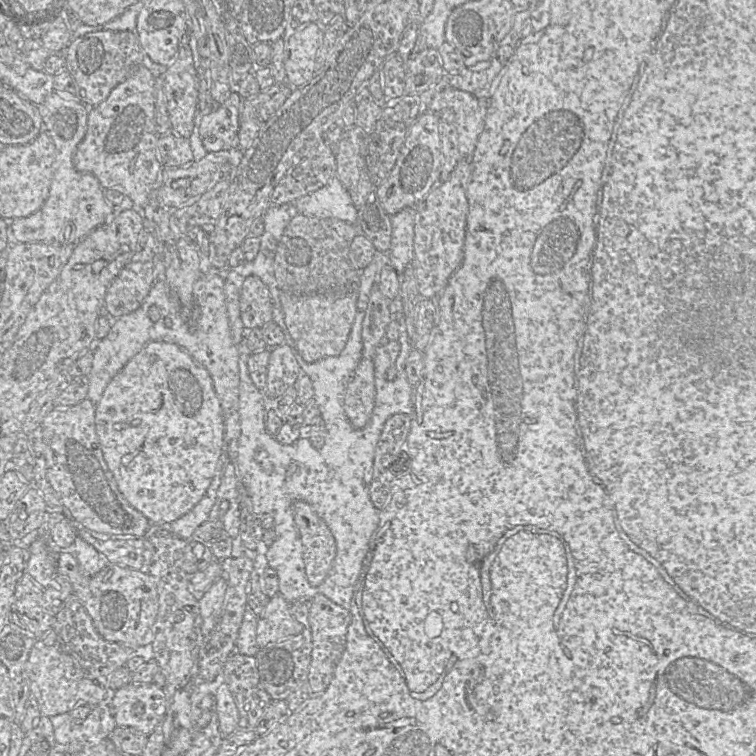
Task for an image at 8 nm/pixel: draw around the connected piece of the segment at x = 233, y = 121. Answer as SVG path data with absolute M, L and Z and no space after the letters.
M232 91L215 111L198 117L199 135L208 153L237 147L239 109L242 101L243 98L236 91Z

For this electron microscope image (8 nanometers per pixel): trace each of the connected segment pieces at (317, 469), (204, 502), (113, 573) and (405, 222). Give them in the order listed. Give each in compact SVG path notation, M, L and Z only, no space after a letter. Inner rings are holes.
M286 203L282 205L270 205L265 214L264 233L260 237L260 249L254 260L245 262L244 264L230 268L225 271L225 300L227 305L227 314L229 318L229 326L233 335L233 342L238 348L239 352L239 412L240 412L240 437L238 439L238 456L236 459L236 475L238 481L242 483L246 489L253 504L254 514L269 514L274 519L273 530L276 533L276 539L273 544L267 549L265 553L267 565L274 569L279 578L279 593L288 602L293 601L308 601L317 594L323 594L334 603L343 608L350 608L351 600L359 587L359 581L362 578L362 564L367 556L366 544L370 539L370 548L372 547L373 535L379 525L379 511L373 505L370 499L370 484L373 476L373 463L376 445L384 428L385 422L394 414L405 414L408 416L414 415L414 386L412 386L405 373L405 365L410 351L413 349L409 341L406 323L402 308L400 306L399 297L393 302L393 318L398 323L400 344L400 353L393 363L390 359L384 339L384 342L377 348L374 359L374 379L376 387L375 405L371 419L367 425L362 429L355 429L349 422L344 411L344 397L347 385L358 366L362 356L362 313L356 312L355 319L349 334L348 341L345 348L338 356L330 356L314 363L308 363L300 356L297 346L291 338L284 321L284 313L280 303L281 290L278 288L277 281L274 276L274 258L276 249L283 232L290 221L299 214L294 203ZM248 276L257 276L269 289L272 298L272 319L282 329L285 340L293 355L295 356L302 372L309 376L312 381L314 389L314 400L316 401L320 415L326 425L326 438L324 446L321 449L312 447L309 438L299 438L290 445L284 445L278 442L275 436L271 436L265 429L265 413L270 407L270 402L261 393L249 375L248 359L252 354L246 344L246 328L243 326L240 316L240 291L244 280ZM392 365L396 367L396 375L393 381L386 379L386 372ZM297 500L307 502L318 514L318 516L325 522L329 528L336 543L336 555L332 564L332 568L326 579L318 586L310 585L305 574L305 564L302 556L302 543L299 532L294 522L292 512L292 503Z
M224 450L217 464L215 475L202 499L186 514L169 524L158 525L155 531L170 531L183 539L189 539L193 536L195 529L207 520L215 503L227 458L228 455Z
M61 551L57 572L70 581L73 594L80 599L96 630L105 640L135 649L152 644L159 602L155 582L146 571L107 563L100 572L89 575L72 553Z
M406 207L390 216L391 245L385 255L379 255L394 267L399 277L404 269L412 264L414 257L415 215L416 207Z

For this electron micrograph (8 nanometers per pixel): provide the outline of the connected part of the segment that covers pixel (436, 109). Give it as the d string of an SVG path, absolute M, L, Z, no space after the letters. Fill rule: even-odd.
M446 88L433 97L427 111L439 114L446 108L450 108L455 115L455 126L458 133L458 146L461 158L462 160L471 160L485 125L487 101L478 99L466 91Z

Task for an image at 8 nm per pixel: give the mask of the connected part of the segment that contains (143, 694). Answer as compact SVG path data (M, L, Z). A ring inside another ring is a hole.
M128 683L110 694L116 725L131 727L149 736L162 722L168 709L164 690L154 683Z

